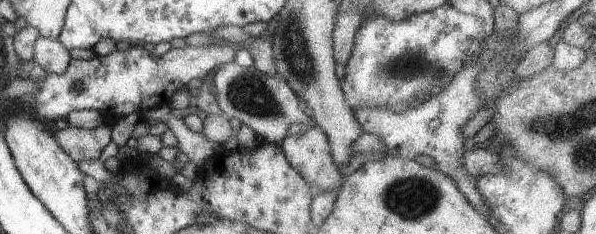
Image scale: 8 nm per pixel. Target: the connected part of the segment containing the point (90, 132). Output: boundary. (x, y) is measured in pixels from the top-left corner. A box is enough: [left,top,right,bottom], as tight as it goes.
[51,122,111,163]

